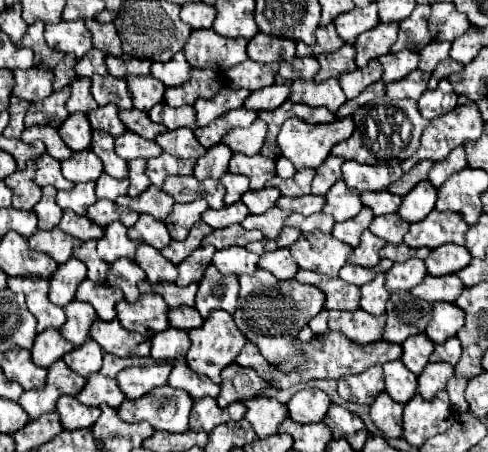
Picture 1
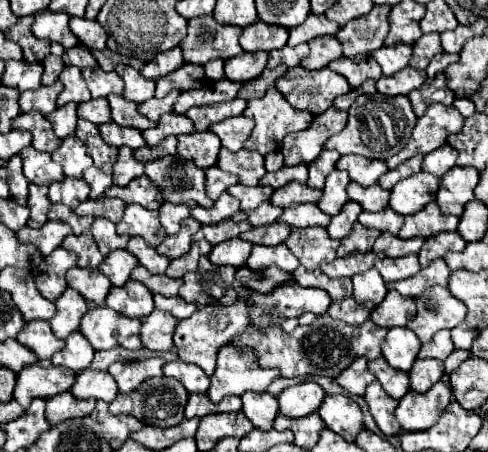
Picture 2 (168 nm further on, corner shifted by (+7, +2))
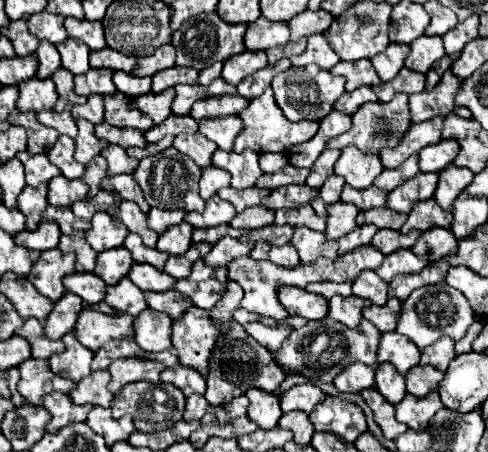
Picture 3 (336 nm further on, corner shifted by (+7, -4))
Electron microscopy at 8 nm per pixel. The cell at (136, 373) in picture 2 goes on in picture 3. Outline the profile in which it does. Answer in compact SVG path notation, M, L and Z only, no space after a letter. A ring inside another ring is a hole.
M118 358L118 360L114 360L108 366L108 372L112 374L112 380L110 380L108 388L116 394L128 382L136 382L136 380L158 382L162 370L164 370L164 364L154 362L154 360L146 360L146 358Z

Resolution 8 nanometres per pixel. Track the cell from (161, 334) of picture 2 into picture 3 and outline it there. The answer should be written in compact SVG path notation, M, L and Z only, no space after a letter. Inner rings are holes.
M146 308L134 318L134 340L146 352L162 352L172 346L172 320L162 312Z

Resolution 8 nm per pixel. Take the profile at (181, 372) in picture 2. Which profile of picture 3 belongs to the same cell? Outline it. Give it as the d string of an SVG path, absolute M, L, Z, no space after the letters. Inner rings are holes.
M180 364L174 366L174 368L166 368L162 372L160 380L170 382L176 388L180 388L184 392L184 396L206 392L206 380L194 368L186 368L186 366L180 366Z

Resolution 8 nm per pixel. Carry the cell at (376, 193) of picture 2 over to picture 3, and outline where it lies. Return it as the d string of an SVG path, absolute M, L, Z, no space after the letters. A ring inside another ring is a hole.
M346 184L342 188L342 202L350 202L354 206L358 206L358 210L370 210L370 208L378 208L378 206L386 206L386 196L388 192L370 186L366 190L356 190L350 184Z

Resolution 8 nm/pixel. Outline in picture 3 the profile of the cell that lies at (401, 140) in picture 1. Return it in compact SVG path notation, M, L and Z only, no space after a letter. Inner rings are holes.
M396 94L388 104L384 102L372 102L364 104L358 108L358 112L352 116L352 128L328 142L328 148L346 148L346 146L356 146L364 152L380 152L382 148L394 148L404 132L410 126L410 114L408 114L408 96Z

